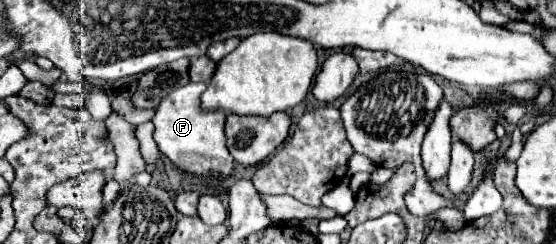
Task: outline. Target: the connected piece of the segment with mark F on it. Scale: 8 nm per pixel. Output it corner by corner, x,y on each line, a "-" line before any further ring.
188,82
186,86
174,90
168,94
156,108
154,116
154,140
164,156
170,158
170,162
190,174
204,174
204,172
218,172
222,176
228,176
234,168
234,158
230,156
226,148
226,136
224,136
224,120
226,114
222,110
214,112
202,112
200,110
200,94
204,92
206,84
194,84

